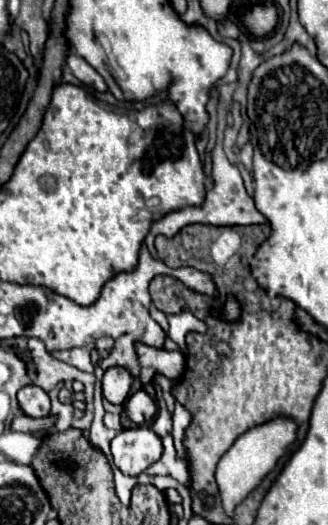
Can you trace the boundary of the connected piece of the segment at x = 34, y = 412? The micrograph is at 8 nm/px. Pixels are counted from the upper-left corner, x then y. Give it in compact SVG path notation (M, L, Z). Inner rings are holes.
M24 386L18 390L18 402L22 406L22 412L32 418L44 418L50 410L50 398L48 394L38 386Z

